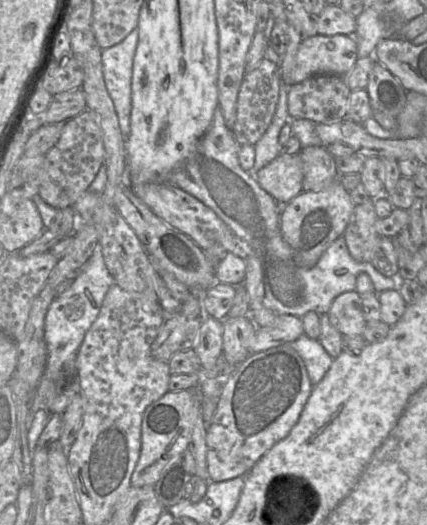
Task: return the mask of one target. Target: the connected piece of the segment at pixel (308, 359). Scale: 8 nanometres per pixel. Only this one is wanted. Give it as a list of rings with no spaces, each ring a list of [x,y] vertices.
[[[305,334],[296,341],[285,344],[291,346],[301,356],[312,386],[317,386],[331,368],[334,359],[326,352],[319,340],[313,340]]]

